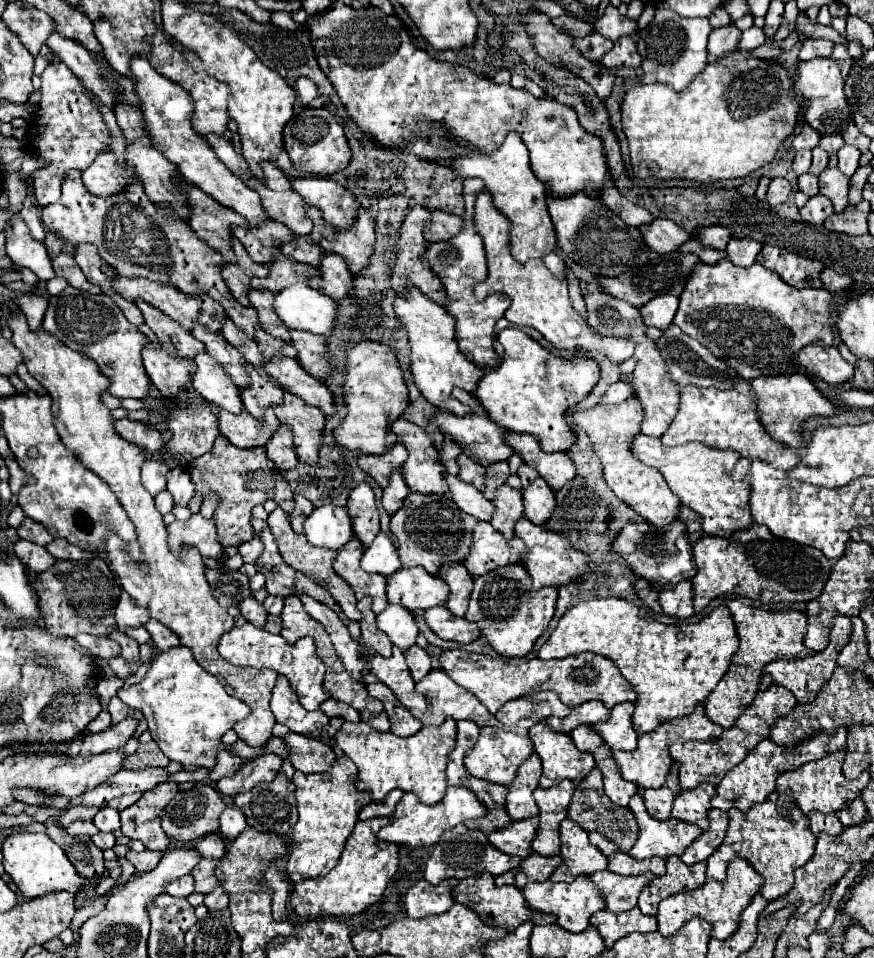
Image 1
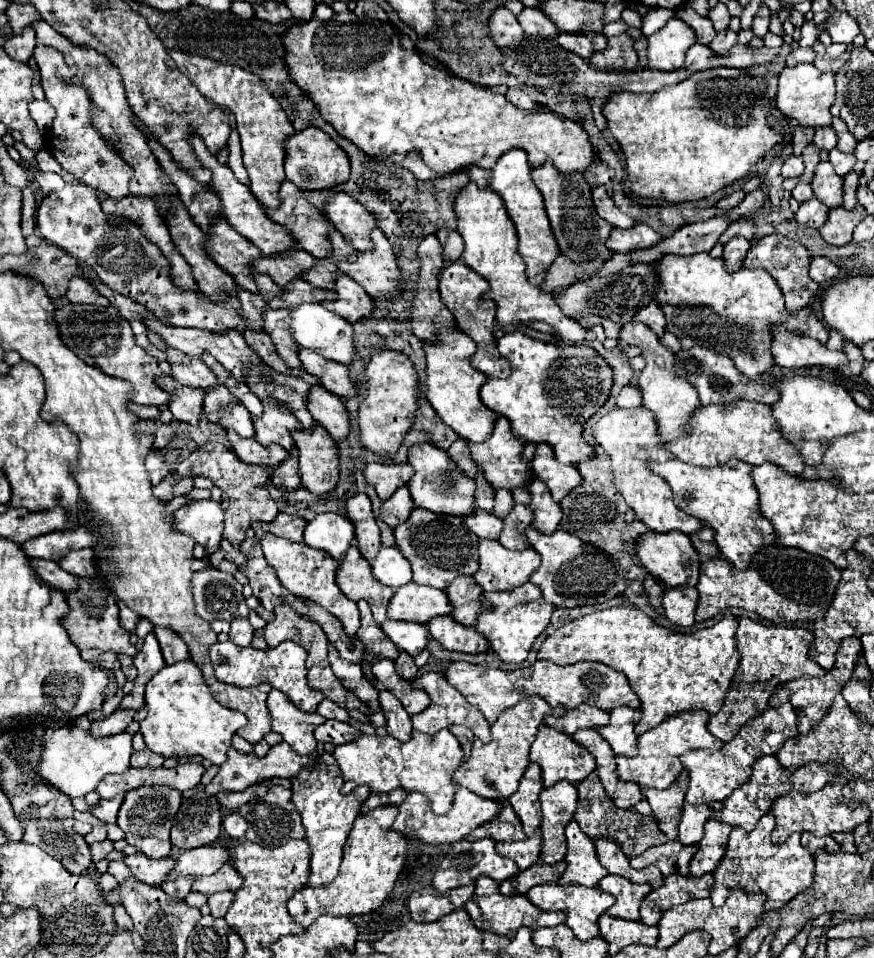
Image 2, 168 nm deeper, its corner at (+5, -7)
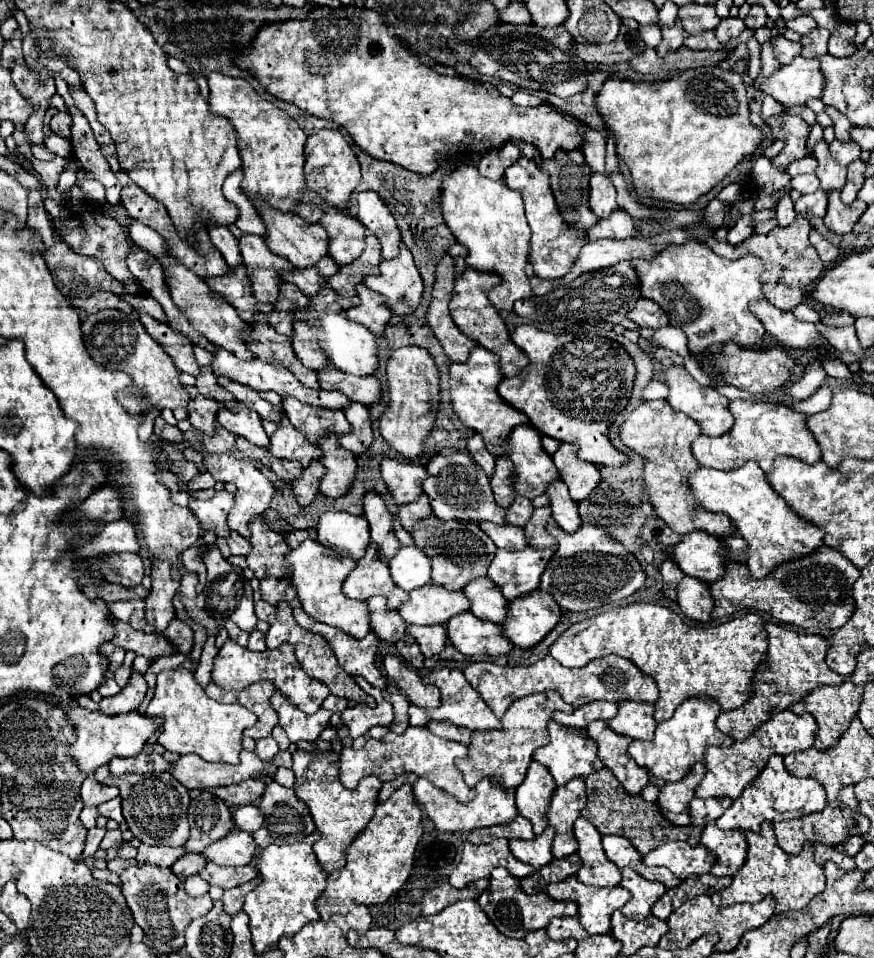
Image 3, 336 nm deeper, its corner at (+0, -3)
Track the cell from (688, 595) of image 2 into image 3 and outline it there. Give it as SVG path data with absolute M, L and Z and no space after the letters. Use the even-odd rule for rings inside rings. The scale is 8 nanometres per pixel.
M685 575L677 585L677 603L685 617L693 621L709 621L713 599L707 583Z

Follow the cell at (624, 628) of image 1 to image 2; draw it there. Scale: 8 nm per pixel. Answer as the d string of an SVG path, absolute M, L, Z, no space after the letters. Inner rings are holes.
M612 607L578 617L554 631L542 643L538 659L552 661L554 665L598 661L626 673L630 687L642 701L642 719L636 725L636 735L642 735L680 711L706 709L710 715L720 711L740 663L736 627L738 619L728 615L708 629L678 633L658 625L640 609Z

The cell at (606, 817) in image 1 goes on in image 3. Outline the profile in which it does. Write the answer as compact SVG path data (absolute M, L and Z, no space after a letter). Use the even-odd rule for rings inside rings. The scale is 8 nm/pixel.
M603 767L591 775L585 777L587 785L587 805L581 811L581 817L587 819L597 827L601 835L623 835L627 837L641 855L647 855L651 849L667 843L667 841L677 841L677 839L687 839L689 837L689 827L677 827L669 823L659 807L655 803L647 803L641 795L627 795L623 791L621 783L615 779L615 775Z

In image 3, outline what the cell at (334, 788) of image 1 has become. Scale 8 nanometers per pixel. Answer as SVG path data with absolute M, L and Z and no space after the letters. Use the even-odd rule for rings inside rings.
M297 751L293 753L293 773L295 773L295 795L307 803L311 817L321 833L321 839L313 845L313 851L319 859L323 871L333 873L345 865L345 851L355 839L355 835L369 823L369 817L375 813L377 793L381 781L375 777L365 777L357 789L349 791L339 781L339 759L335 751Z

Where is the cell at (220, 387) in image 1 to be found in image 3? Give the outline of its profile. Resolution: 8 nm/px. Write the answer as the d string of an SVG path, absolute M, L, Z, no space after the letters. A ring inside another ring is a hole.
M237 401L237 411L229 411L227 407L223 407L219 413L217 413L217 421L231 433L235 435L241 435L245 439L249 439L253 445L259 445L259 447L267 447L267 433L261 425L261 417L247 409L243 405L243 401Z

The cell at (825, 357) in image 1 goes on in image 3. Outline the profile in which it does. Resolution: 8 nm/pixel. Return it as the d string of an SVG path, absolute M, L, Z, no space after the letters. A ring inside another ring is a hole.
M767 299L751 303L751 313L765 325L773 341L777 345L783 345L785 349L815 349L825 341L825 337L813 323L803 323L795 319L793 313L779 311Z

